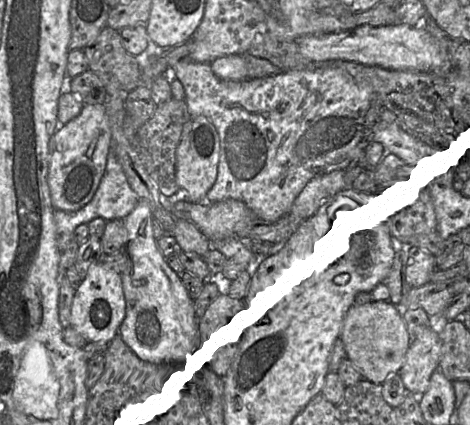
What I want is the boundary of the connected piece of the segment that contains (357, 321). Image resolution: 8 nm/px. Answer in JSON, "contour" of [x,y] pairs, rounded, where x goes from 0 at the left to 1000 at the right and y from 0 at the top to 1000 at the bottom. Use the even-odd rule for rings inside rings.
{"contour":[[[819,706],[749,718],[730,751],[721,795],[732,809],[736,840],[774,892],[798,904],[811,904],[830,880],[849,873],[872,807],[849,725]]]}

